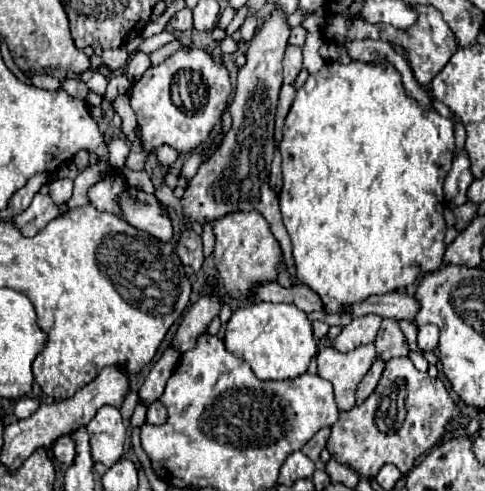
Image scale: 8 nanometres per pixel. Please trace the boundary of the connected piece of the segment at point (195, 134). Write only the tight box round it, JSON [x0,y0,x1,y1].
[125,48,231,170]

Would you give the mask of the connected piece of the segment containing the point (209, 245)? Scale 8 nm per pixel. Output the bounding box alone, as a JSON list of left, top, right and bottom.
[203,224,215,256]

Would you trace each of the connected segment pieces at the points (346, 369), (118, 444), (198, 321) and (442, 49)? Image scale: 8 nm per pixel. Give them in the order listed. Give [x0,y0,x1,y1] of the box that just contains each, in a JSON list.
[[317,344,377,410],[87,406,127,466],[173,294,219,352],[387,4,459,86]]

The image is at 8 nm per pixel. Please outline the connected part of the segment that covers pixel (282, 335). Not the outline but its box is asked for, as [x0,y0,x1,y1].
[225,302,317,380]

